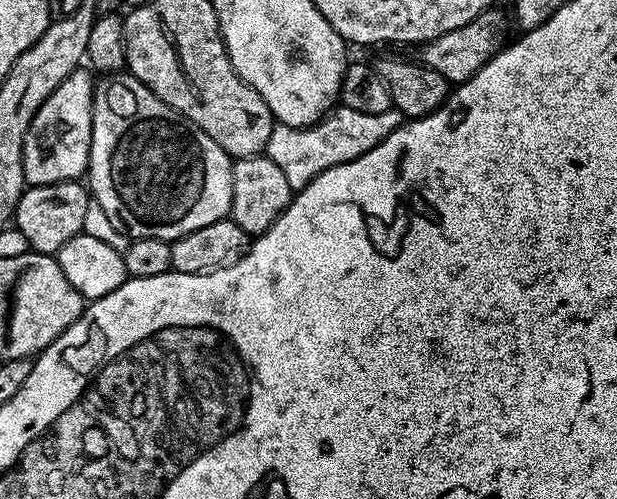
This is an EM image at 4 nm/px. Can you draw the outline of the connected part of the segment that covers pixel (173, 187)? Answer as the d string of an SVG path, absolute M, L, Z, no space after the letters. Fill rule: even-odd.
M106 74L94 85L87 186L92 201L97 202L99 208L103 208L103 212L107 212L107 216L124 227L133 238L158 238L172 243L174 238L195 232L195 228L229 217L233 163L234 159L223 152L207 132L163 104L159 96L150 92L132 74Z

